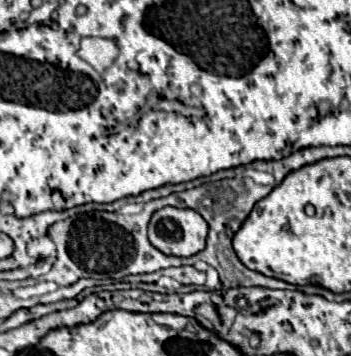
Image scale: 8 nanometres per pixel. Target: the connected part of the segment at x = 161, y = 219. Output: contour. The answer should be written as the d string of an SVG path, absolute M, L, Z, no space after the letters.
M161 208L149 220L149 240L163 254L193 256L205 248L207 222L191 208Z

